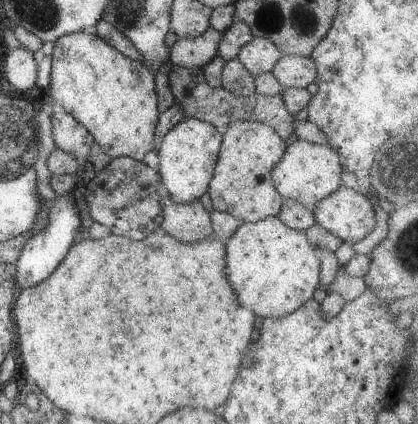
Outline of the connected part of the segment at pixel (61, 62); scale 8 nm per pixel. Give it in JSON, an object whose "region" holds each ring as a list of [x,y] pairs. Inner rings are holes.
{"region":[[[105,19],[96,24],[95,35],[87,31],[69,33],[54,43],[50,90],[44,97],[59,102],[66,113],[82,124],[94,136],[98,151],[108,154],[112,159],[131,157],[142,161],[145,154],[153,150],[154,132],[160,112],[155,76],[141,61],[140,52],[121,29],[115,28]]]}

